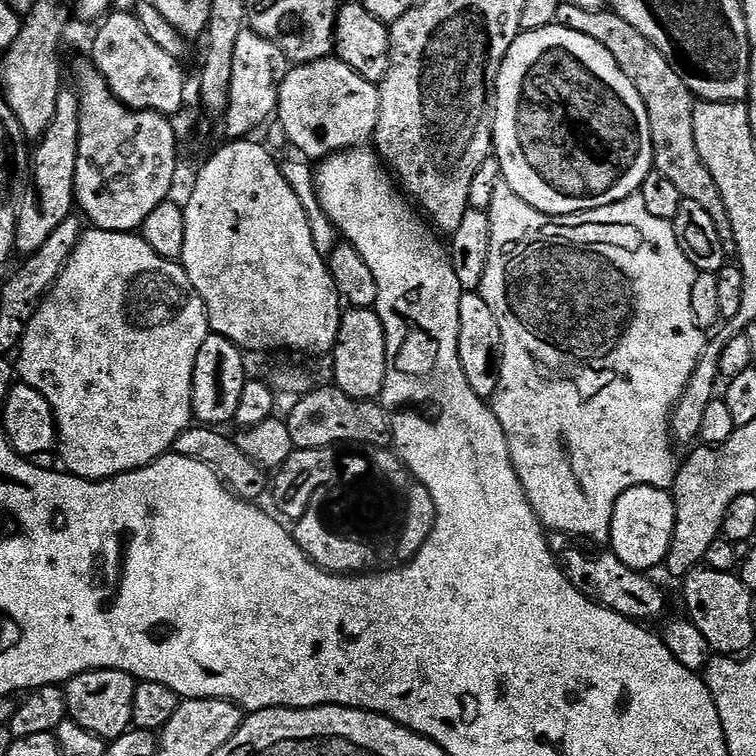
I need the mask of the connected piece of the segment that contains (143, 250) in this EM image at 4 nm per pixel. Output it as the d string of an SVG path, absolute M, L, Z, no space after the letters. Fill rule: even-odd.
M89 227L84 235L80 237L76 249L66 262L66 266L62 270L60 277L54 282L52 289L48 291L48 297L42 302L42 306L38 306L38 314L34 314L34 318L30 318L30 326L26 326L26 334L22 338L18 351L14 356L14 363L19 379L25 384L34 386L34 390L38 390L38 394L42 394L42 398L46 398L46 402L50 402L50 410L54 410L54 418L56 419L56 435L58 437L58 455L62 461L63 467L67 469L71 475L82 478L83 480L106 480L110 476L120 476L123 472L133 472L139 468L144 468L148 464L152 464L160 456L167 456L172 452L172 443L178 438L178 434L182 434L182 430L186 430L193 423L192 415L192 383L194 382L194 362L198 358L198 350L202 350L202 342L206 342L206 338L210 335L208 327L208 311L204 309L202 298L198 294L198 290L194 290L194 286L190 282L190 278L186 274L183 263L175 260L167 260L158 254L154 254L154 250L150 250L150 246L144 241L143 236L133 234L131 232L107 232L101 228Z

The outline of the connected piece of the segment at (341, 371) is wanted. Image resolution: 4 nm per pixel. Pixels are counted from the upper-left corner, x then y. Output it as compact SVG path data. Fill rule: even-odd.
M349 307L340 318L340 332L331 353L335 387L355 400L376 400L386 382L386 334L380 315L370 308Z

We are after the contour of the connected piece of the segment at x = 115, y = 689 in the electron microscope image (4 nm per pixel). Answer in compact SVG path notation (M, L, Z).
M99 668L93 672L78 674L64 688L70 719L78 722L82 730L90 730L95 736L101 736L105 742L118 739L132 727L134 690L137 683L136 677L113 668Z

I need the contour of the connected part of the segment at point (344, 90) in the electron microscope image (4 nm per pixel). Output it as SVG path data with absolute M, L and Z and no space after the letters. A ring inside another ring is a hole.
M335 58L289 67L288 77L280 87L280 101L276 104L278 123L285 128L289 145L312 162L371 141L379 109L379 87Z

